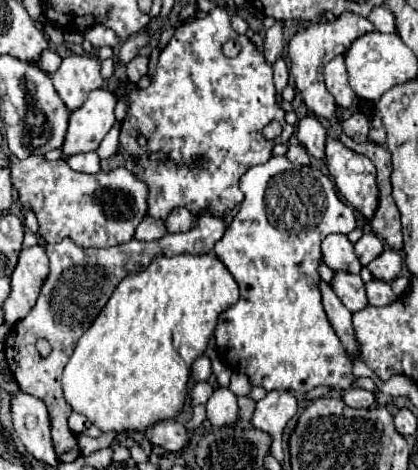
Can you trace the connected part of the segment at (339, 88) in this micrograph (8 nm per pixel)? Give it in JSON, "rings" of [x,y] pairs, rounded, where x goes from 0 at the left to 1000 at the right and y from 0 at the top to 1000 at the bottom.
{"rings":[[[811,117],[778,138],[778,181],[782,181],[787,198],[797,202],[806,228],[816,228],[816,232],[840,228],[840,219],[849,211],[849,194],[830,177],[825,117]]]}

